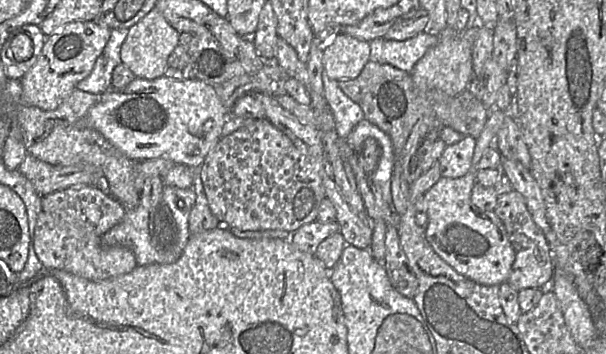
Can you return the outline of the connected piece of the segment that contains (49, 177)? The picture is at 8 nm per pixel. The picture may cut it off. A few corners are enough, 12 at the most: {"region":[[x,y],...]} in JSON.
{"region":[[28,155],[18,172],[41,196],[77,184],[108,191],[102,169]]}

